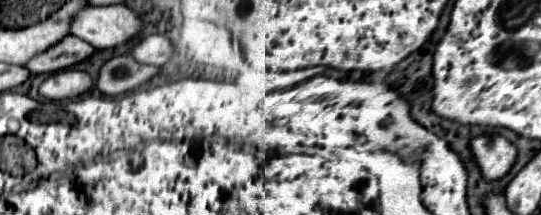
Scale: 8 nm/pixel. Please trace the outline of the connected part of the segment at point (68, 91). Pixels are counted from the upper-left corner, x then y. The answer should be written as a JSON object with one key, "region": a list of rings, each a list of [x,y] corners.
{"region":[[[59,70],[49,74],[39,86],[39,94],[49,100],[67,100],[83,94],[93,84],[91,76],[79,70]]]}

